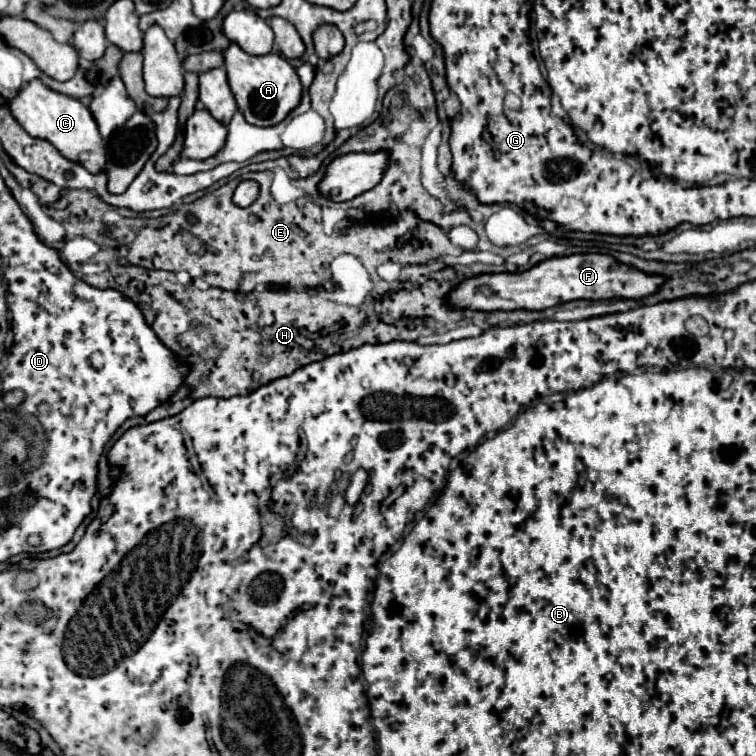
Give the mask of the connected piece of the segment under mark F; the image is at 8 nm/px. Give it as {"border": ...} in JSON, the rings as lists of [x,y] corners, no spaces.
{"border":[[[587,253],[569,257],[551,257],[523,273],[485,273],[469,277],[449,293],[449,305],[453,309],[477,309],[477,311],[513,311],[529,309],[541,311],[547,307],[563,305],[567,301],[607,301],[607,299],[641,299],[655,293],[663,283],[663,277],[641,273],[615,261],[611,255]]]}

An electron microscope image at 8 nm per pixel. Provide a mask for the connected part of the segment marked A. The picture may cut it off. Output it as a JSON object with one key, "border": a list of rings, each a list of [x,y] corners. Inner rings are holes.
{"border":[[[231,43],[225,51],[225,71],[229,79],[229,87],[235,95],[239,111],[251,125],[257,127],[271,127],[281,123],[301,101],[301,81],[295,69],[285,61],[285,57],[277,53],[267,55],[249,55],[239,45]]]}

